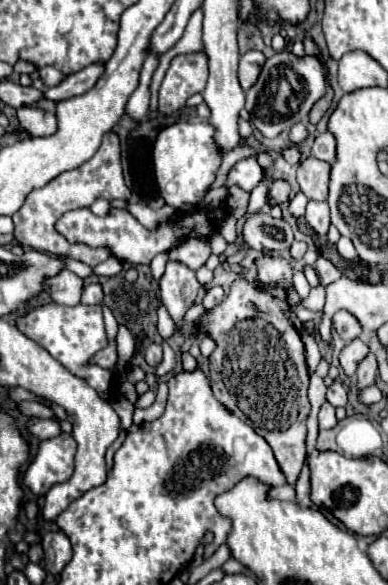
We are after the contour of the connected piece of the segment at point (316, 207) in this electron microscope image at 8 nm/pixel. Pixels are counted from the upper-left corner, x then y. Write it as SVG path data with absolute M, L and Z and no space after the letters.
M308 202L308 206L306 206L306 220L320 236L324 236L328 232L328 226L330 226L328 202Z

